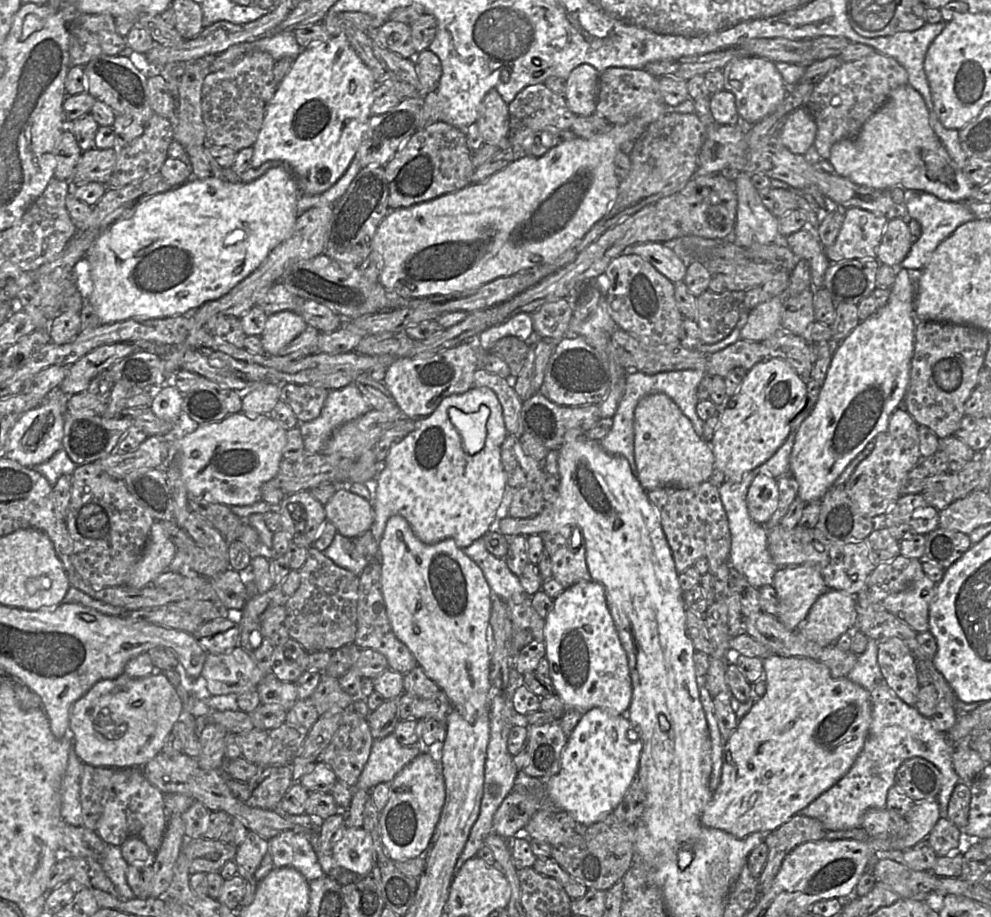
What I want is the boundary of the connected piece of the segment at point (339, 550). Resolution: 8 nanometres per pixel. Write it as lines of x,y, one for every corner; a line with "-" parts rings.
337,532
333,542
323,553
336,565
360,576
364,568
371,562
371,559
359,555
355,549
353,539

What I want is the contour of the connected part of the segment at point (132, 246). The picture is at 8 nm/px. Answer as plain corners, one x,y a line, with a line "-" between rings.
274,167
268,169
256,180
248,183
232,183
217,177
205,179
192,177
179,186
149,197
135,208
131,217
121,218
111,224
87,251
85,258
90,266
93,291
88,299
85,300
92,304
101,324
124,321
130,318
157,319
189,315
204,303
219,299
227,294
239,282
257,269
269,252
289,235
298,217
297,197
299,191
299,187
296,186
285,167

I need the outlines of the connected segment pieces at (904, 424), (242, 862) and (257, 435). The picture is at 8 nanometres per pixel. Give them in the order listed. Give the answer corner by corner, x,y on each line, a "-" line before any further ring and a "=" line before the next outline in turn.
903,407
897,408
891,415
888,427
874,439
871,453
855,468
844,485
849,498
867,518
884,517
887,511
901,496
908,472
920,463
918,424
=
249,831
246,839
237,848
234,859
237,875
245,880
253,877
267,852
269,852
268,841
=
244,412
235,413
227,416
222,421
199,425
195,431
181,438
169,440
168,456
162,462
159,469
164,470
166,473
168,466
171,463
176,463
180,468
181,476
186,485
187,492
192,499
212,500
227,506
252,505
262,499
261,488
263,484
274,478
278,473
280,462
283,459
283,449
286,445
286,433
287,430
277,421
275,421
269,414
245,414

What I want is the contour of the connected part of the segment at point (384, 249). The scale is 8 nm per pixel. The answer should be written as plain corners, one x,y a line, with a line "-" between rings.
630,120
624,125
614,125
607,133
595,133
588,138
576,137
572,140
563,141
550,148
539,158
525,155
513,160
507,167
491,175
483,182
471,183
458,191
447,193
406,208
390,210
380,222
371,243
372,250
379,253
383,261
379,282
390,293
396,293
404,298
423,298
475,289
497,278
510,276
554,262
579,242
607,214
618,194
621,181
615,172
615,157
620,151
629,152
629,147
632,146
645,127
646,125
642,121

